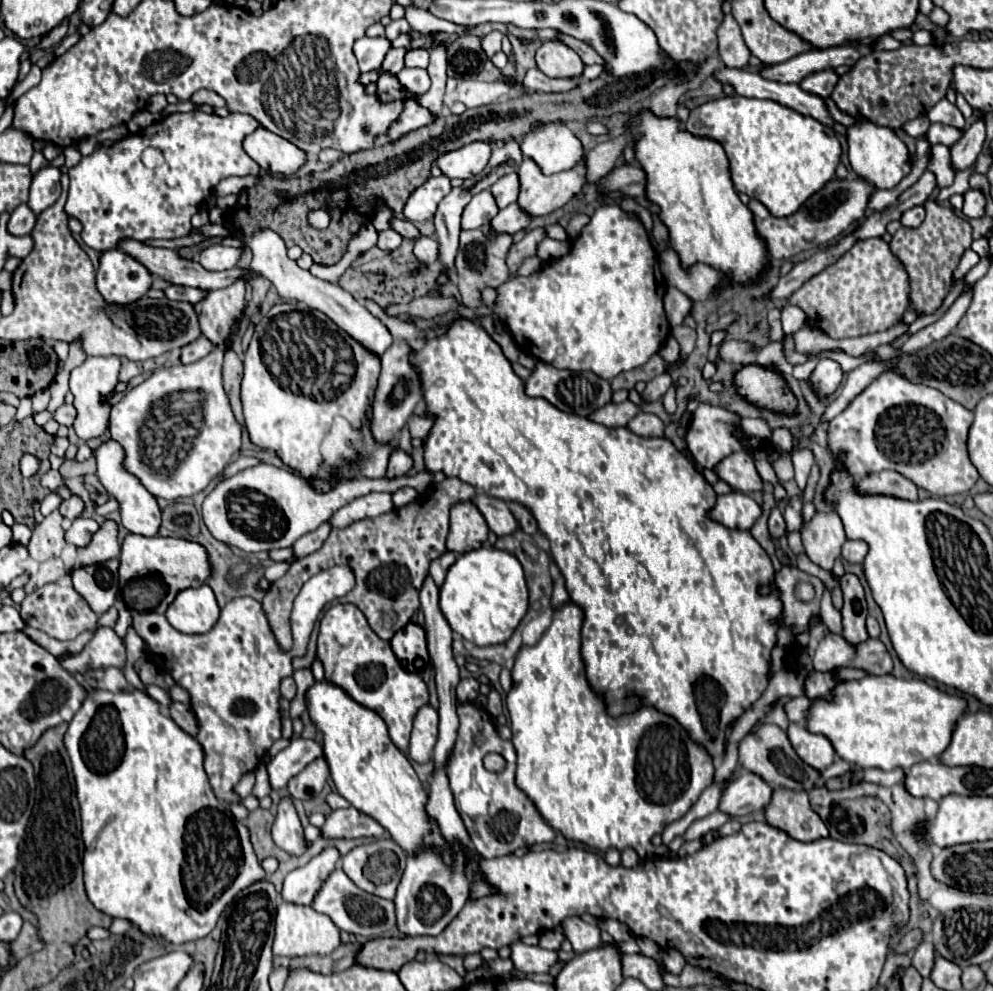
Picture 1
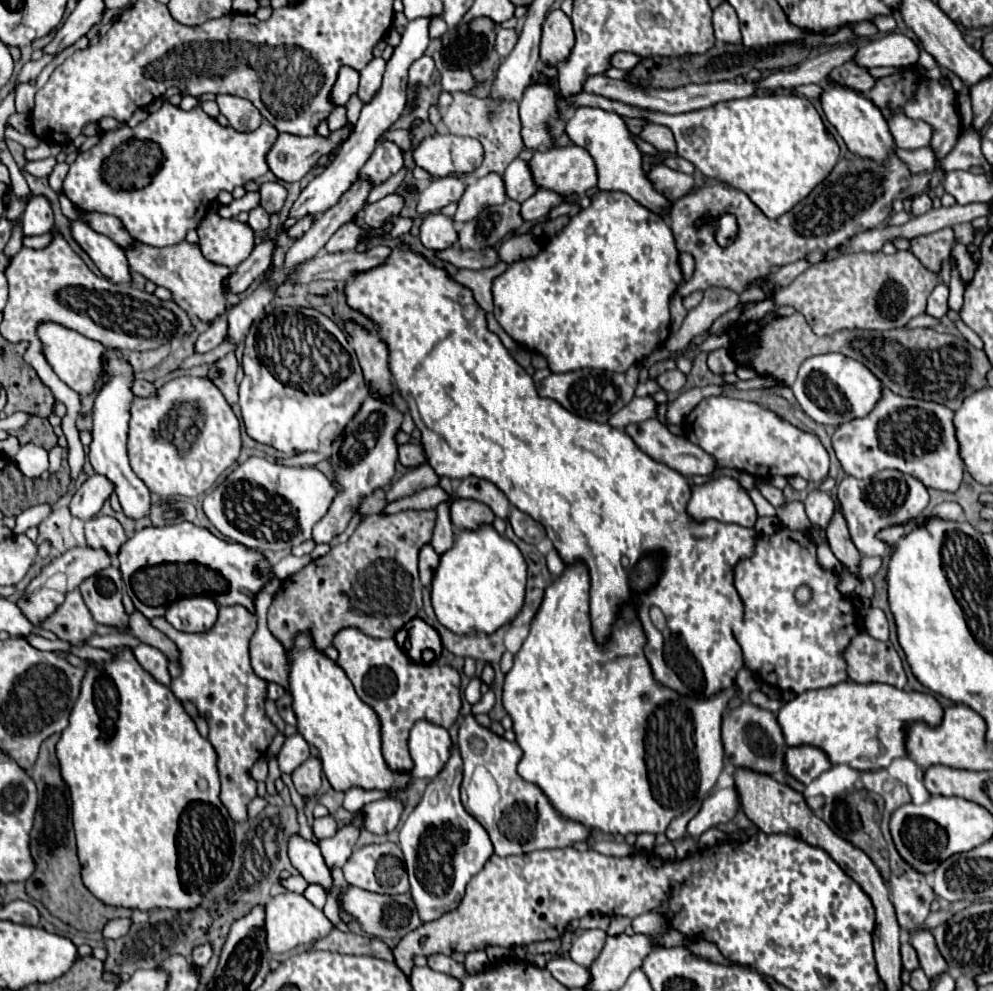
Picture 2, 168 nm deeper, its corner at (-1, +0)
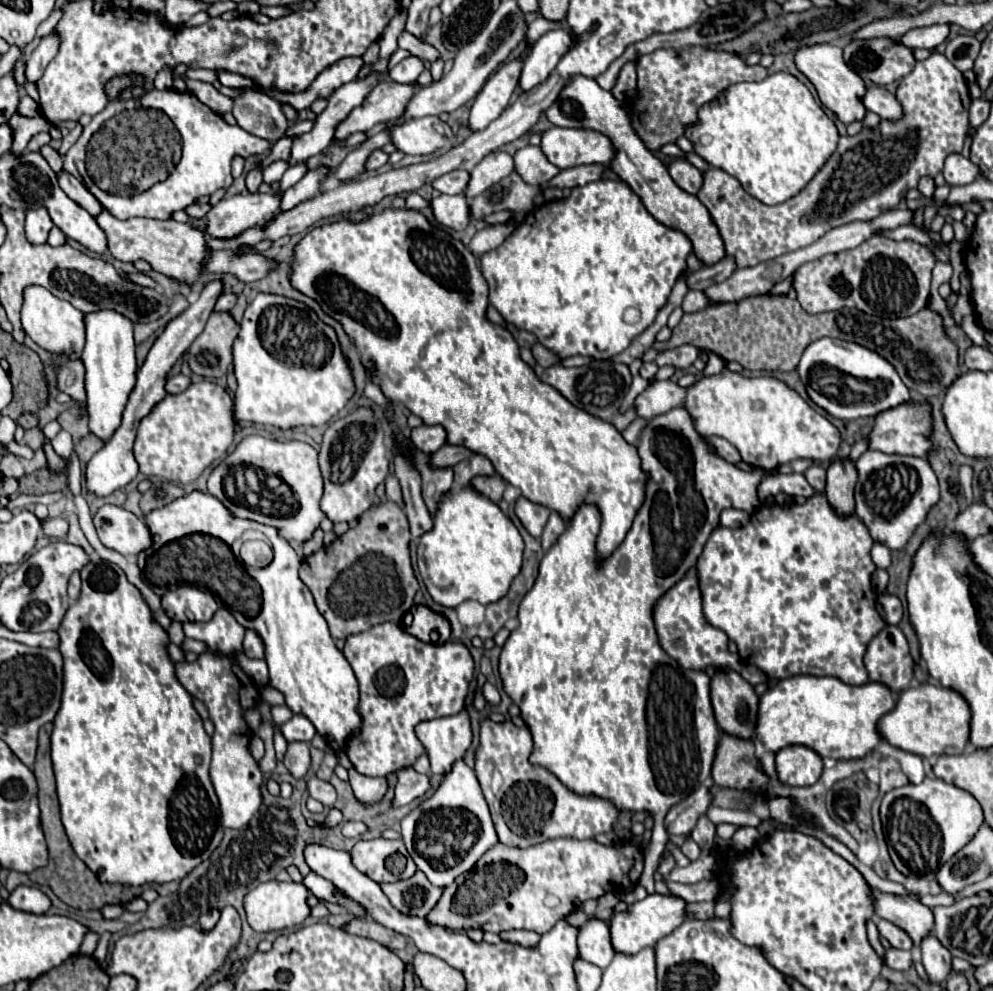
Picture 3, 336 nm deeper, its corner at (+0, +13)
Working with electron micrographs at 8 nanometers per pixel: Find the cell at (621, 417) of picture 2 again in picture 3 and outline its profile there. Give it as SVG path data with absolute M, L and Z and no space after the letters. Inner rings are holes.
M723 368L721 374L701 378L697 384L687 388L673 380L655 382L635 400L637 414L645 420L665 414L677 406L685 408L697 420L699 434L729 440L739 450L745 464L761 470L775 470L777 466L799 458L827 462L835 458L841 444L841 432L775 376L747 378Z

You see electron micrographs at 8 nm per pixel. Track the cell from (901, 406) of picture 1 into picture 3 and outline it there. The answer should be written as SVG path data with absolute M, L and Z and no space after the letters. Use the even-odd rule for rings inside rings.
M901 404L897 408L885 410L875 416L873 432L869 434L869 448L885 454L907 454L907 456L927 456L931 452L931 406L929 404Z

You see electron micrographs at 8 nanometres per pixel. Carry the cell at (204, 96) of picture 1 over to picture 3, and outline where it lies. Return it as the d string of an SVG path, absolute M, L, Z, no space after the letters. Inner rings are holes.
M221 86L219 92L227 94L235 100L233 116L237 118L237 124L243 130L247 130L263 140L269 140L271 144L277 142L277 138L281 138L285 134L289 120L285 118L285 112L277 100L273 100L261 92L255 92L251 88L241 90L241 88Z

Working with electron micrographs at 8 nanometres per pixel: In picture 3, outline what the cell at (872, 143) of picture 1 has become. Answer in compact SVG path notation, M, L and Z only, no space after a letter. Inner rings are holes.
M813 44L813 46L803 46L801 50L795 52L795 66L801 74L805 74L811 84L817 90L819 100L833 110L843 124L849 124L853 120L863 120L865 118L865 106L863 106L863 96L865 96L865 84L863 80L845 64L843 60L843 50L835 44Z

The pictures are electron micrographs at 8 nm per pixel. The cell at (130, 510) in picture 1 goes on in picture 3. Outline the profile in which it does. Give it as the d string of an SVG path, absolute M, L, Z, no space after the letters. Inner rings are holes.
M97 310L85 314L87 344L81 354L85 364L85 390L87 390L87 412L89 430L101 440L109 440L117 426L121 424L121 414L125 410L127 398L135 386L137 362L135 362L135 342L133 342L133 322L115 310Z

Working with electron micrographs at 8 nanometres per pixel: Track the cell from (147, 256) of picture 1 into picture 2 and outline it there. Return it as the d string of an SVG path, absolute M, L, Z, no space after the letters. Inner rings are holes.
M80 213L80 217L82 217L82 221L88 221L94 231L110 237L110 239L112 239L116 245L120 245L122 249L134 247L136 239L122 227L122 223L120 223L116 217L112 217L112 215L102 215L102 213L92 213L92 215Z

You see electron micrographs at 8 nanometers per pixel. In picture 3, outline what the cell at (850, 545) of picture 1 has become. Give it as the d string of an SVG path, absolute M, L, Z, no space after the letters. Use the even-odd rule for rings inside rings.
M867 450L857 460L859 482L855 486L855 514L867 524L875 542L889 550L903 550L911 534L925 522L929 510L939 502L939 480L925 458L883 454Z

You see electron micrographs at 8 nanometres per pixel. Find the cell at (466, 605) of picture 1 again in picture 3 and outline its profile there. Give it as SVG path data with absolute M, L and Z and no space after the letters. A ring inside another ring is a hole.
M465 486L465 488L461 488L459 492L447 492L447 494L443 494L443 498L439 500L437 512L433 514L433 528L431 528L429 532L421 534L421 538L419 538L419 542L417 542L417 568L419 568L419 574L421 574L423 582L425 582L425 588L427 588L427 592L431 594L431 598L433 598L435 602L439 602L441 606L449 606L449 608L455 608L455 606L461 604L463 600L477 600L477 602L481 602L481 604L497 602L501 596L505 596L505 592L509 590L511 580L519 574L519 570L521 570L521 560L523 560L523 538L521 538L519 530L517 530L515 524L501 512L501 508L499 508L495 502L491 502L489 498L485 498L483 494L479 494L473 486Z

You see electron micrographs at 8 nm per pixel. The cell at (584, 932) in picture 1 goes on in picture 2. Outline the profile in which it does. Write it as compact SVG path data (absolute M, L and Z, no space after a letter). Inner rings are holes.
M602 929L584 931L580 937L576 937L572 941L572 949L570 949L572 961L576 961L582 967L588 967L596 959L596 955L600 953L604 939L606 939L606 933Z

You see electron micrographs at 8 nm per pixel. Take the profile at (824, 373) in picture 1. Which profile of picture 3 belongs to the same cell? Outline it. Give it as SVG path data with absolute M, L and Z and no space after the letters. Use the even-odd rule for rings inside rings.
M821 338L809 344L803 352L797 372L811 400L835 418L855 420L875 416L881 414L881 410L911 402L909 388L901 382L897 370L893 370L893 364L885 362L885 358L873 354L873 350L855 342L839 338Z

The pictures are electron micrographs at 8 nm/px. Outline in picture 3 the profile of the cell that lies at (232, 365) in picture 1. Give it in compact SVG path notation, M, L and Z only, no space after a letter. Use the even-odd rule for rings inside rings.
M211 312L205 330L189 346L189 368L203 378L221 378L231 364L231 344L239 324L229 312Z

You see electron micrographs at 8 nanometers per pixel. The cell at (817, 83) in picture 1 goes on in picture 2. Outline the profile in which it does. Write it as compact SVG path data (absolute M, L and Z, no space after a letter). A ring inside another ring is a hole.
M852 61L830 71L830 75L826 79L832 83L838 83L838 85L844 85L848 89L854 89L854 91L868 91L876 81L874 77L868 75L868 69L862 69Z

